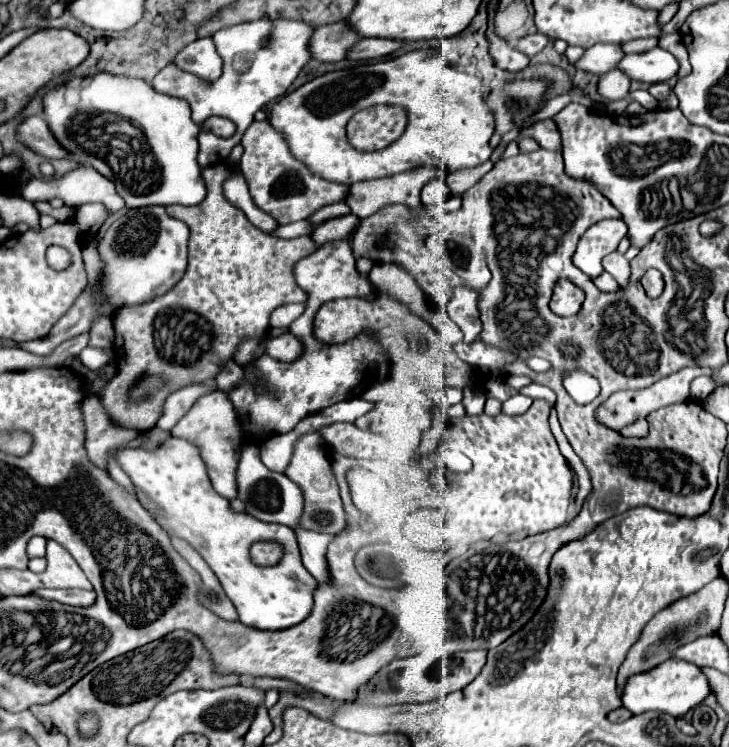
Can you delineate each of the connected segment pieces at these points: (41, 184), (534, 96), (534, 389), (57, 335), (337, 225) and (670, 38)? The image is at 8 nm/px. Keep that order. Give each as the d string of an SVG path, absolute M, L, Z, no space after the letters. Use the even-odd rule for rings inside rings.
M78 164L78 168L66 172L64 176L60 178L32 178L20 192L20 196L24 200L52 200L52 198L60 198L64 200L64 206L70 206L70 208L80 208L82 204L104 204L108 208L108 214L116 214L124 208L124 200L118 196L114 184L104 178L100 172L92 170L92 166L84 166L84 164Z
M546 80L506 82L502 90L488 94L486 104L496 116L496 134L490 140L492 148L500 144L504 132L512 130L540 108L540 96L544 94L546 86Z
M528 384L528 386L520 388L520 392L526 394L526 396L530 396L530 398L544 398L544 400L548 400L552 406L554 406L554 402L556 402L556 394L554 394L550 388L540 386L540 384Z
M82 292L80 298L76 300L76 306L72 306L68 310L68 314L64 314L60 318L60 322L52 328L52 332L48 336L44 336L40 340L32 340L32 342L22 342L18 346L32 354L48 356L64 340L88 332L92 318L94 318L94 310L92 310L92 302L90 302L90 294L86 296L86 292Z
M354 214L330 218L330 220L324 220L322 224L316 226L316 230L312 232L312 238L316 240L318 246L332 242L332 240L340 240L340 238L346 240L358 228L358 224L360 224L360 218L356 218Z
M662 34L660 38L658 38L658 46L660 48L664 48L664 50L668 50L670 54L674 54L676 56L676 60L680 62L680 70L678 70L678 78L682 78L682 76L686 76L688 72L690 72L690 62L688 62L688 52L686 52L686 48L684 48L684 44L682 44L682 38L680 38L680 34Z

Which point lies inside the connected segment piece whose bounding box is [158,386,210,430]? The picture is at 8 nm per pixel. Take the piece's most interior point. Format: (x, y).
(177, 404)

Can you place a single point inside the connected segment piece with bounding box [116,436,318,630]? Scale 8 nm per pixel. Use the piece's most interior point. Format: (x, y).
(174, 477)

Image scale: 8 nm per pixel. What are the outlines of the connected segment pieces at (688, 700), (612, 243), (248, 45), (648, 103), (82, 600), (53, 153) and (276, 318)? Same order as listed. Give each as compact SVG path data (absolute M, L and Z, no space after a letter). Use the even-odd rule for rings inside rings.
M668 660L660 666L654 666L648 672L628 676L624 690L620 694L620 702L632 714L642 714L648 710L660 710L674 718L682 718L690 708L700 704L710 694L706 676L700 672L698 666L684 662L684 660Z
M604 219L592 224L578 242L572 260L592 280L602 274L602 258L616 250L618 242L626 236L626 224L621 219Z
M254 20L244 22L238 26L222 28L212 38L218 40L218 54L224 62L224 72L214 84L204 84L196 76L182 72L176 64L168 64L164 70L160 70L152 86L160 94L184 98L192 108L192 120L196 124L202 124L206 118L218 114L236 124L236 134L230 138L220 138L212 132L200 132L200 152L198 152L198 164L202 168L224 162L230 154L230 150L240 144L240 138L244 130L252 124L254 114L266 106L268 102L284 96L288 86L296 80L302 66L310 60L308 54L308 38L312 34L312 26L306 22L296 20Z
M645 89L630 92L630 97L647 110L655 110L659 105L658 101Z
M34 590L32 594L44 600L58 600L72 606L90 606L96 598L94 592L86 592L86 590Z
M44 116L28 118L18 128L18 140L46 158L72 158L72 154L68 154L68 150L64 150L60 142L52 138L52 132L48 130L48 122Z
M304 303L286 304L278 307L270 316L272 328L289 328L290 324L305 310Z

